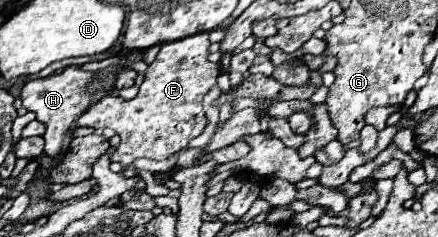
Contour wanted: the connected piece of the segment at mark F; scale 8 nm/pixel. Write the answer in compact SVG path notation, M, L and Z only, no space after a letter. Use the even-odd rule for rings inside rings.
M196 33L172 43L164 43L154 63L150 63L144 75L144 83L140 85L140 91L134 99L124 101L116 95L106 95L104 99L94 103L74 123L74 127L114 129L122 141L110 161L118 161L124 167L138 157L162 161L168 155L188 147L188 143L198 137L208 125L202 109L202 99L216 85L216 79L222 71L220 63L208 61L208 49L208 33Z

